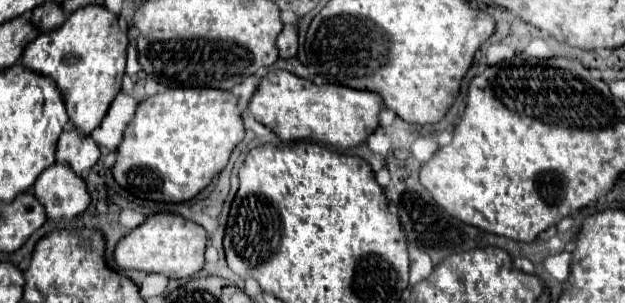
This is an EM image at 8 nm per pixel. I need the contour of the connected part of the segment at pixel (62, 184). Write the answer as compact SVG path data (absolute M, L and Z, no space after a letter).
M54 163L34 183L34 195L46 207L50 219L76 217L90 205L90 193L86 181L80 175L74 175L70 167Z

